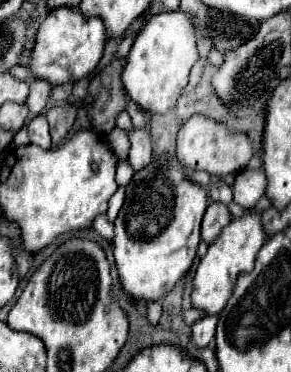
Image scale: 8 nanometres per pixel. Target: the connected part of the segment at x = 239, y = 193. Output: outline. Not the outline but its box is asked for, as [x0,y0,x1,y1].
[231,169,267,205]

